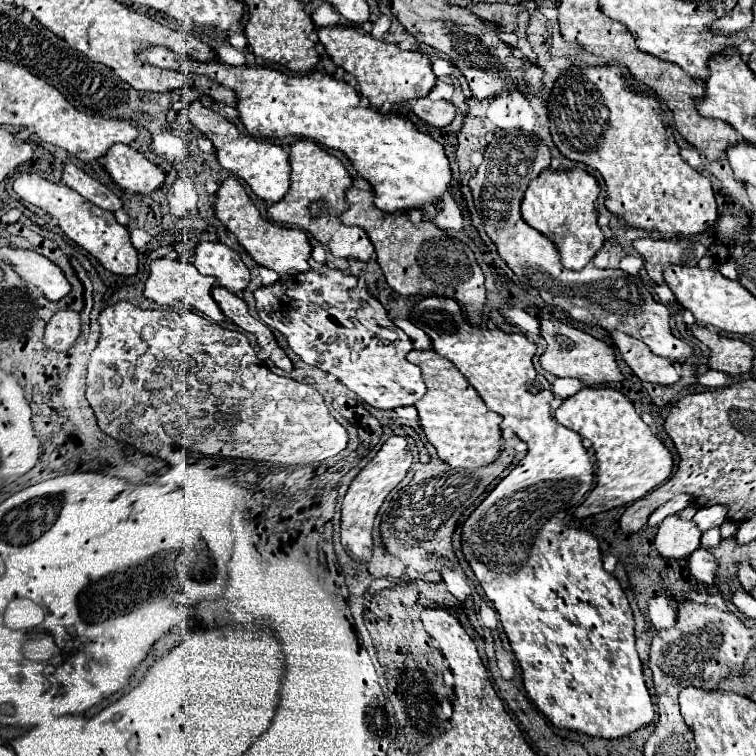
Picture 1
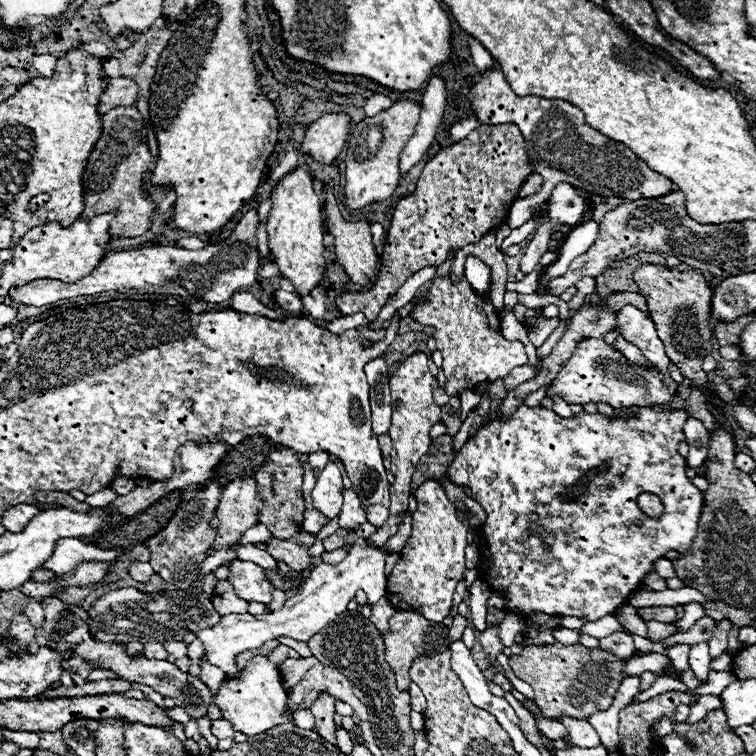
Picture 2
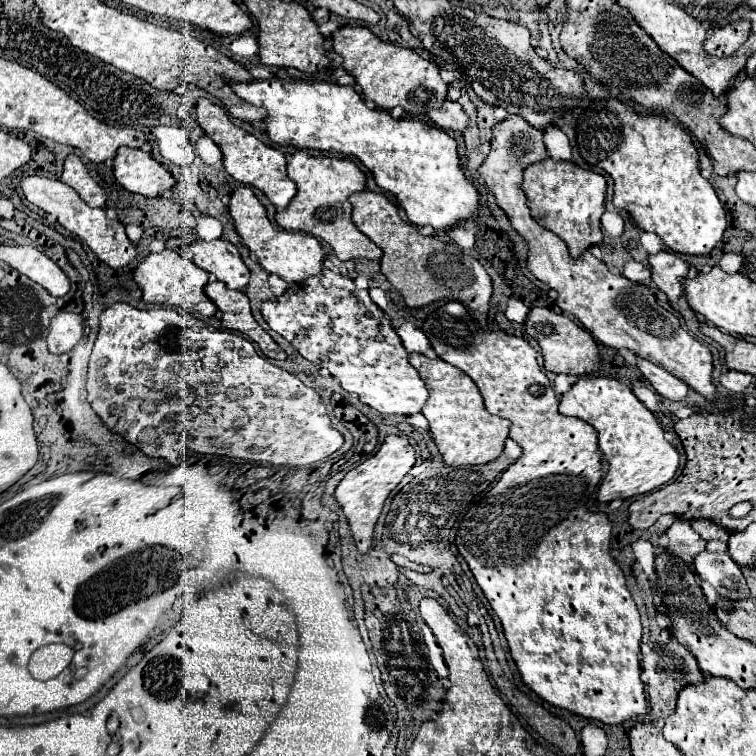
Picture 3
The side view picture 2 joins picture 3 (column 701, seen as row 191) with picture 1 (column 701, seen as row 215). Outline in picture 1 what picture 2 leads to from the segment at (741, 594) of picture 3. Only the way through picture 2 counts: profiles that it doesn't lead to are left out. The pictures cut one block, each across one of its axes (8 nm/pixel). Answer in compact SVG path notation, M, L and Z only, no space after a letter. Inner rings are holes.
M698 548L696 552L692 552L692 556L688 558L688 566L690 566L690 574L702 584L712 584L718 574L716 558L704 548Z

